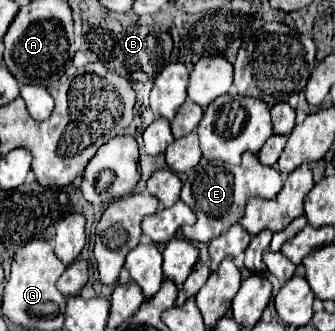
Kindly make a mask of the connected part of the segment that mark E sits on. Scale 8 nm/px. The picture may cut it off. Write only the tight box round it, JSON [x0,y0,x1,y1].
[182,152,282,242]

